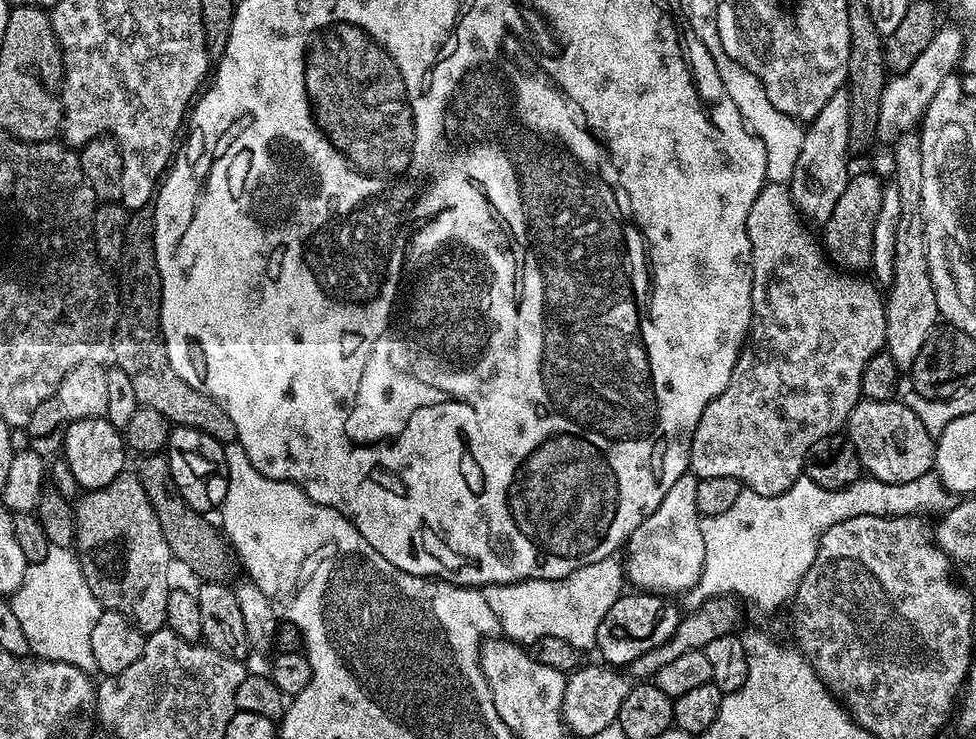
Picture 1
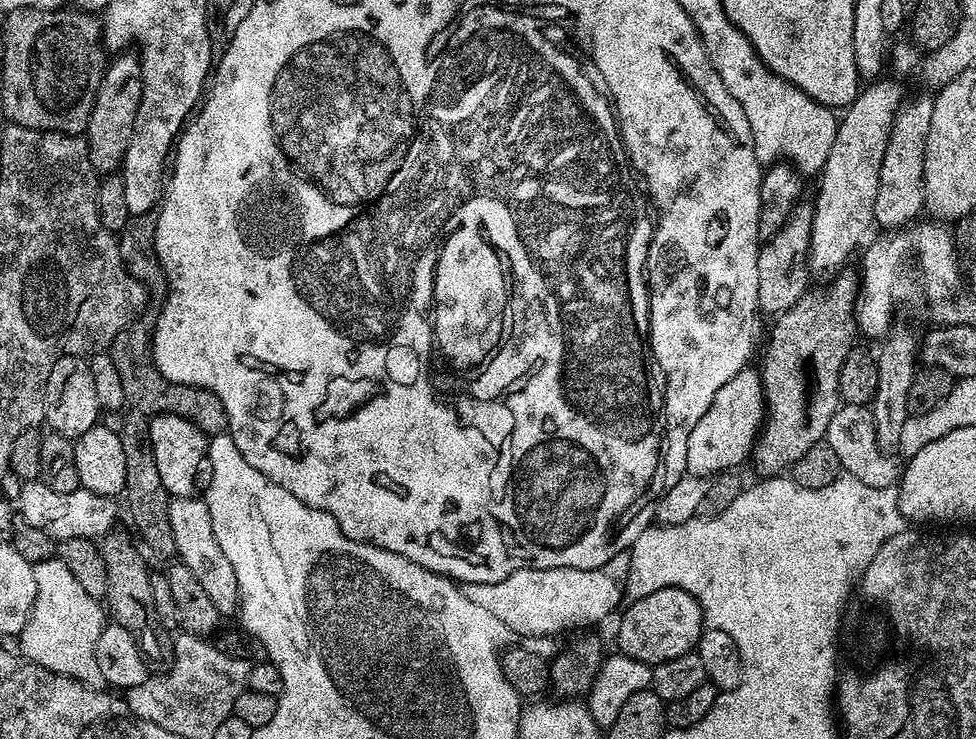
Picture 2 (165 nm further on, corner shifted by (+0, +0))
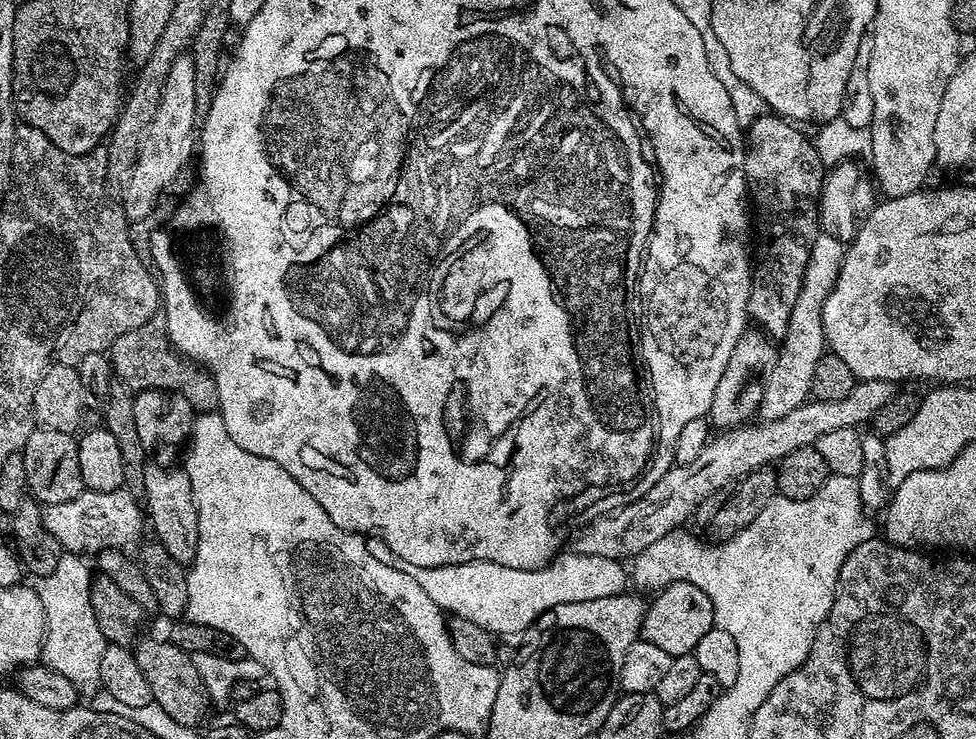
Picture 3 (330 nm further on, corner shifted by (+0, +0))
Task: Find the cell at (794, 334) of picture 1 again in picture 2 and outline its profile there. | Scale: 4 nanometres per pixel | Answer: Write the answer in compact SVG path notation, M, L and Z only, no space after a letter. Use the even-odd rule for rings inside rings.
M755 367L744 368L710 402L710 410L698 418L690 438L686 442L686 472L690 476L707 476L709 478L729 470L739 469L739 464L749 459L752 447L764 422L764 387L760 373Z

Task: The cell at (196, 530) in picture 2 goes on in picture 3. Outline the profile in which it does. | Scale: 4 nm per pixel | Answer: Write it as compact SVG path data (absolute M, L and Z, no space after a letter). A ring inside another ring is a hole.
M149 463L144 469L142 504L146 509L147 523L150 528L152 524L152 532L156 535L153 537L159 544L166 546L166 550L170 550L170 558L174 558L179 564L191 565L192 560L196 557L196 547L198 546L198 510L194 504L194 490L190 490L190 478L184 473L183 467Z

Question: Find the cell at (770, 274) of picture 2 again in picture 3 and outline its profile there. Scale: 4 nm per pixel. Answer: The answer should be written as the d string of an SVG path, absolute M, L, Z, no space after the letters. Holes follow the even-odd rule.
M746 330L738 338L738 346L734 346L730 362L726 362L726 370L722 370L722 379L714 389L714 402L710 402L708 420L715 429L718 427L719 431L724 432L739 427L759 413L764 393L764 378L778 355L777 349L772 349L771 343L773 344L773 341L759 330Z

